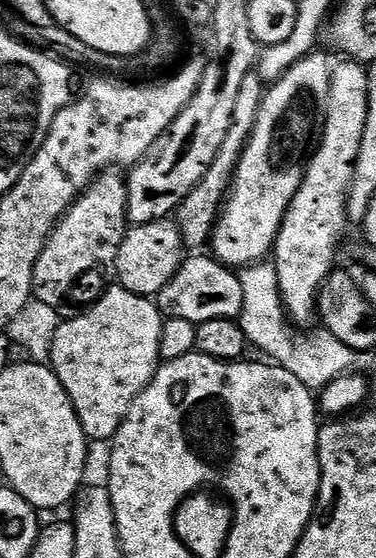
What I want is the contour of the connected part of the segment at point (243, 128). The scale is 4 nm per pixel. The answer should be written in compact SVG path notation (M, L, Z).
M253 71L242 79L242 88L238 90L238 100L234 107L234 119L230 123L230 131L214 159L214 163L206 171L206 175L186 195L178 210L178 224L180 235L184 240L185 246L189 250L196 251L199 245L207 246L212 236L212 227L218 216L218 206L225 196L226 190L231 182L232 174L235 170L237 161L240 160L240 153L248 140L248 134L252 131L252 125L256 121L256 112L264 98L265 82L260 80L259 72Z

